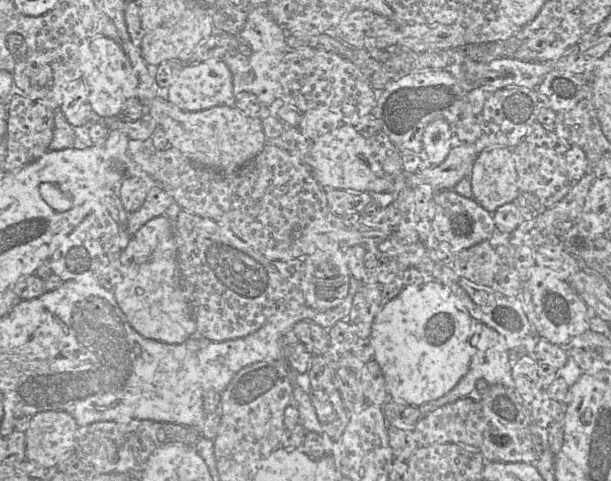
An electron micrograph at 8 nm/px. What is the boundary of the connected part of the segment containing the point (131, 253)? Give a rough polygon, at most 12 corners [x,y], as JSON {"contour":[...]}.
{"contour":[[145,223],[120,253],[114,297],[143,337],[197,334],[173,223]]}

